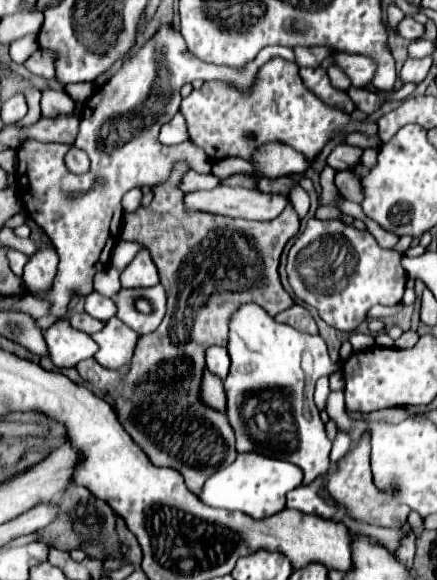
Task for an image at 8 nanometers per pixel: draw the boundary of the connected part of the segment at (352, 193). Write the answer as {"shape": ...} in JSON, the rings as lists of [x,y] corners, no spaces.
{"shape":[[[350,170],[338,172],[336,178],[334,178],[334,182],[336,182],[338,192],[340,192],[344,198],[348,198],[348,200],[352,200],[352,202],[360,202],[358,194],[356,194],[356,186],[360,186],[360,178],[358,178],[354,172],[350,172]]]}

